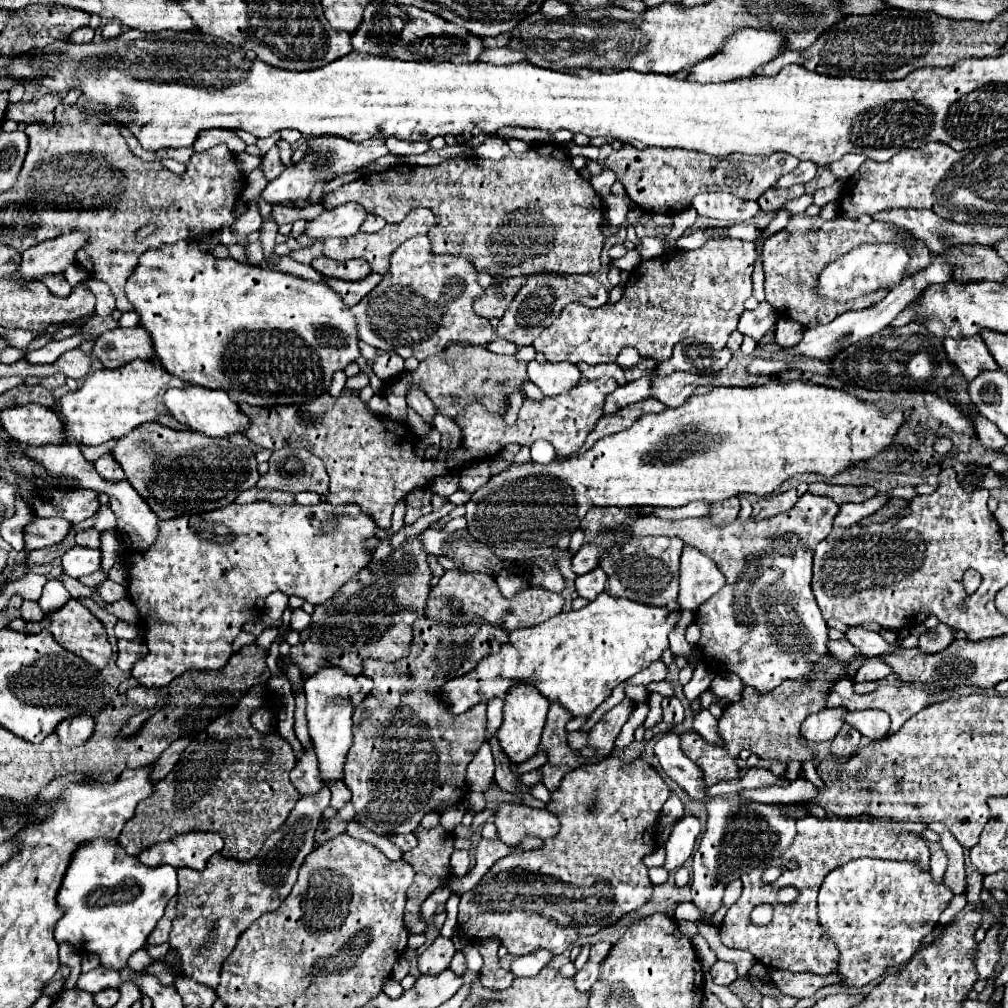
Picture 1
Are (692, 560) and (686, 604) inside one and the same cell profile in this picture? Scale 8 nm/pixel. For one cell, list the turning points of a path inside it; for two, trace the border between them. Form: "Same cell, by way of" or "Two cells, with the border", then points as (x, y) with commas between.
Same cell, by way of (689, 582)

